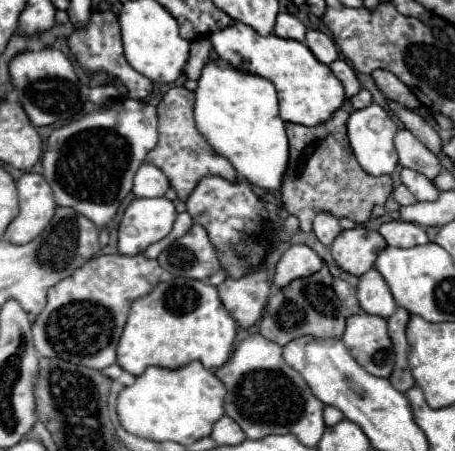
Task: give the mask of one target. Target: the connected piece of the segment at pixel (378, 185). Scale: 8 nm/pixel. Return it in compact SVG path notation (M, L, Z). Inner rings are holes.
M338 109L328 123L322 123L318 127L304 127L304 125L286 123L286 133L290 139L290 165L288 165L288 171L284 175L280 191L282 191L282 203L284 203L286 211L300 219L300 231L304 231L304 233L312 230L312 219L316 217L316 213L326 211L326 213L338 215L336 203L350 203L350 219L356 223L364 223L372 215L372 207L384 205L392 193L392 179L388 175L372 177L358 165L358 161L348 145L346 121L348 121L348 113L344 109Z

